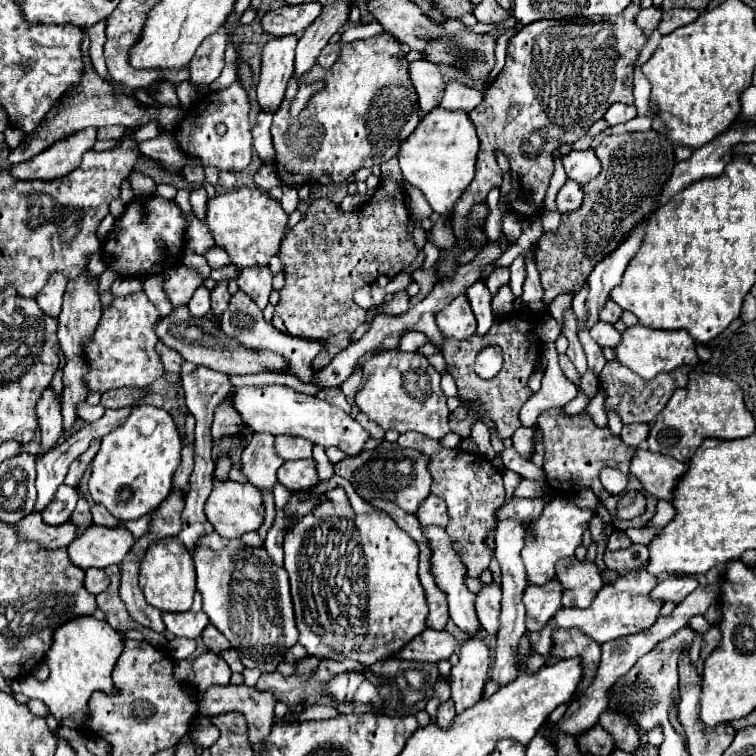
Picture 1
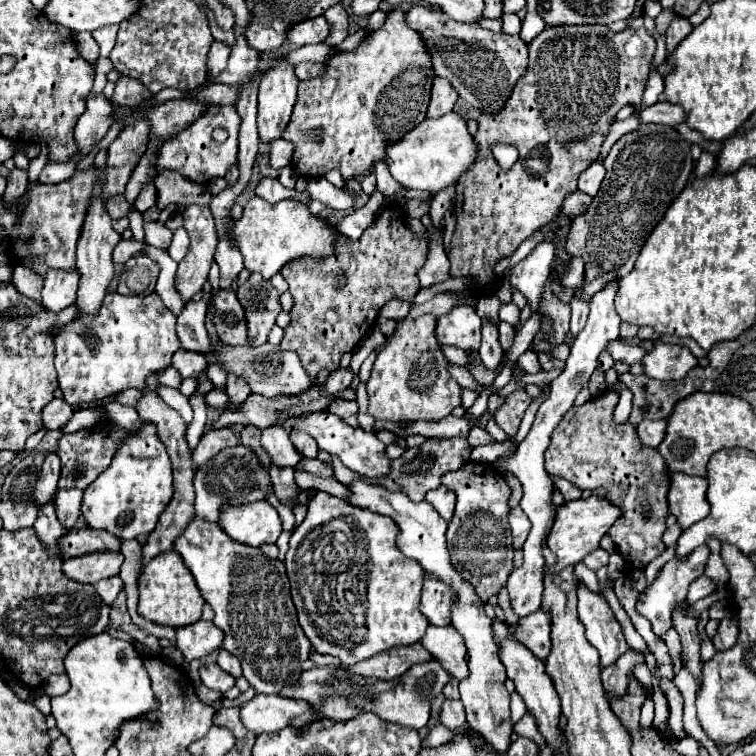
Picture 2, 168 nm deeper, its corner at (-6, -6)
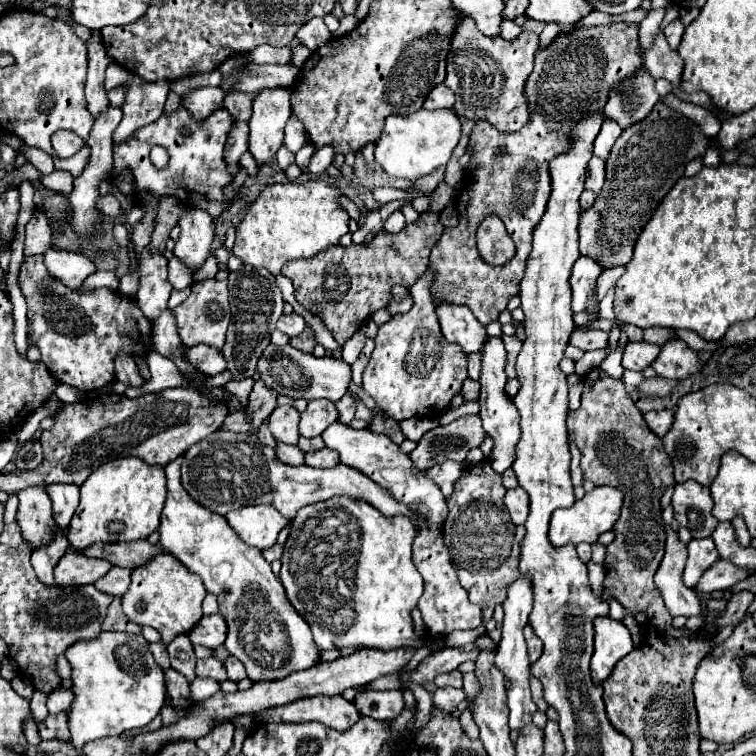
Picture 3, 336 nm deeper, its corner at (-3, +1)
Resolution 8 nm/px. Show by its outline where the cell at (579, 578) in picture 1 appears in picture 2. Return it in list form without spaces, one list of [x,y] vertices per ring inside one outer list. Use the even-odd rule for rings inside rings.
[[[584,584],[578,586],[578,618],[586,628],[588,642],[600,652],[600,666],[610,666],[628,650],[622,626],[606,598]]]

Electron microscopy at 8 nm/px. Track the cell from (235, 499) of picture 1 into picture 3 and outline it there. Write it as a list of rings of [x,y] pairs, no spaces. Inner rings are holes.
[[[271,505],[241,507],[237,511],[227,513],[225,517],[227,517],[229,525],[235,529],[235,533],[247,545],[257,547],[259,551],[273,547],[279,531],[291,523],[287,517],[283,517]]]

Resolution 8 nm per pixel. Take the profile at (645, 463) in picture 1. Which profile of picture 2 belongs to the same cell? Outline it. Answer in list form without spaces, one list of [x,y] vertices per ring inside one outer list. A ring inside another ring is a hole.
[[[670,472],[668,506],[678,518],[682,528],[690,528],[698,520],[706,518],[710,506],[706,502],[708,482],[702,476],[686,476],[684,472]]]

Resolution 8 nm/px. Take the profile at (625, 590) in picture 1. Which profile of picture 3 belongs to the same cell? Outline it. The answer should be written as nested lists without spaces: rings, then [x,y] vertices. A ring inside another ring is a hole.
[[[709,537],[699,539],[699,541],[695,541],[695,539],[689,541],[687,549],[689,549],[689,557],[687,557],[687,567],[685,567],[683,579],[685,579],[687,587],[693,587],[699,581],[699,577],[719,559],[719,553],[715,549],[713,539],[709,539]]]

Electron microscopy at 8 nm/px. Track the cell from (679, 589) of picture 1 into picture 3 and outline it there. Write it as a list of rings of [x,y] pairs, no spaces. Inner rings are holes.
[[[719,559],[713,567],[709,567],[703,577],[697,583],[697,589],[703,593],[713,593],[713,591],[725,591],[731,589],[735,583],[747,579],[749,573],[743,567],[731,565],[731,561]]]

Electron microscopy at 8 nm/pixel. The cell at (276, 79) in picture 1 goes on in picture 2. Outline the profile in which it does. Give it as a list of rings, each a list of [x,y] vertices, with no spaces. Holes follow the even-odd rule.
[[[286,56],[276,58],[276,66],[264,72],[258,90],[258,132],[264,142],[282,136],[296,102],[296,88],[294,66]]]

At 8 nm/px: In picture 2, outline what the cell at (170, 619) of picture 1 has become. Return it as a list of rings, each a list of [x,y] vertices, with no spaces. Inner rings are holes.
[[[198,620],[190,626],[176,628],[176,646],[188,662],[218,650],[222,646],[222,640],[224,632],[206,620]]]

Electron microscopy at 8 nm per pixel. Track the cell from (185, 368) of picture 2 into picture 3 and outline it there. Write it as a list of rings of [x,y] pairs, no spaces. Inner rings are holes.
[[[207,345],[189,347],[187,359],[191,365],[195,365],[205,375],[217,375],[227,369],[227,361],[225,361],[221,349],[215,349],[215,347],[207,347]]]

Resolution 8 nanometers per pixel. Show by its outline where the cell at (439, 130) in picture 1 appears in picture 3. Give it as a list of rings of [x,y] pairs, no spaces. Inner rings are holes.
[[[419,109],[409,115],[389,115],[385,119],[385,129],[375,143],[375,161],[393,177],[419,179],[429,175],[433,169],[447,165],[457,141],[461,137],[461,121],[453,109],[427,111]]]

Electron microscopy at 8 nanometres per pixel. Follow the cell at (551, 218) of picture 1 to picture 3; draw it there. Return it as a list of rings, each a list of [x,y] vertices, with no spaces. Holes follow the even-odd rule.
[[[581,255],[571,271],[571,289],[573,289],[573,311],[581,313],[587,307],[589,293],[593,291],[593,283],[599,277],[599,263],[595,263],[591,257]]]

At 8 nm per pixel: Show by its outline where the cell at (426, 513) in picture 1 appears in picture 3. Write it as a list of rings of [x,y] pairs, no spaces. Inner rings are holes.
[[[445,461],[445,463],[441,463],[441,465],[431,467],[427,473],[429,473],[429,477],[441,487],[443,495],[449,497],[449,495],[453,493],[455,481],[457,481],[457,479],[461,477],[461,473],[463,473],[463,465],[461,465],[461,463],[455,463],[455,461]]]

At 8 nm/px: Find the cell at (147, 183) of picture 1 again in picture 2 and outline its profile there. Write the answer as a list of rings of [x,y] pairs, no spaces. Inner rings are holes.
[[[146,184],[146,188],[142,188],[140,196],[136,198],[136,208],[138,210],[148,210],[154,202],[156,202],[156,188],[152,184]]]

